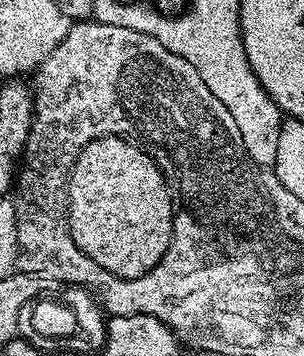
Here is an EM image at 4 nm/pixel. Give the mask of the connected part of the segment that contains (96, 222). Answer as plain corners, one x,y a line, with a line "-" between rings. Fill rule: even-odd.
113,135
97,138
83,148
69,177
68,198
67,220
72,240
81,252
112,275
121,279
137,279
149,272
169,250
173,239
169,223
173,217
169,214
169,202
161,178
132,141

